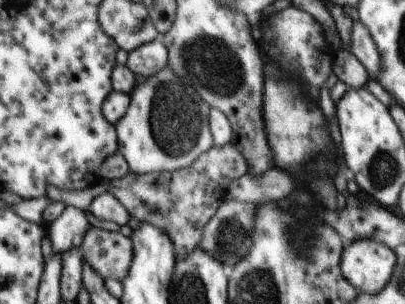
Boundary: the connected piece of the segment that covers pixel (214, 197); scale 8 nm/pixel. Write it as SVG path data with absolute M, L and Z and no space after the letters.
M233 143L213 146L202 153L189 167L175 171L160 171L137 175L129 172L123 179L111 180L106 191L119 200L131 217L161 229L175 247L176 260L187 257L200 245L207 223L225 199L228 186L249 174L249 165Z

